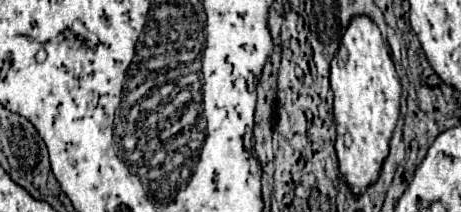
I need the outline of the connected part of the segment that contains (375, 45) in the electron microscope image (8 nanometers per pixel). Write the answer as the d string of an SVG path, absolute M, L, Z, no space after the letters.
M357 16L351 20L341 40L341 48L331 62L331 88L335 94L335 150L341 180L349 184L353 196L361 196L369 184L377 182L383 160L389 156L389 140L399 118L401 102L401 84L389 50L379 28L367 16Z

